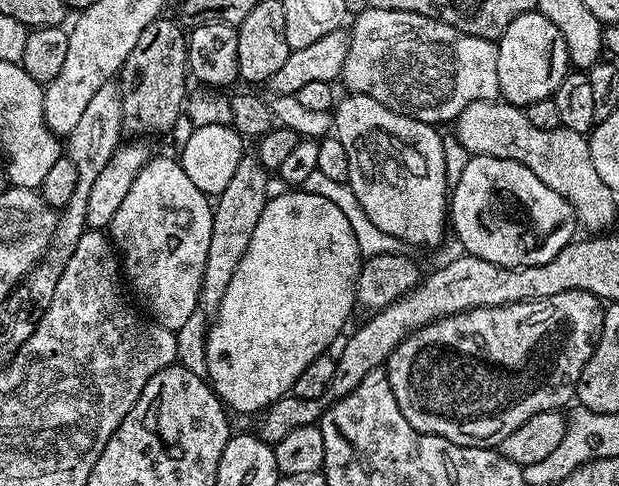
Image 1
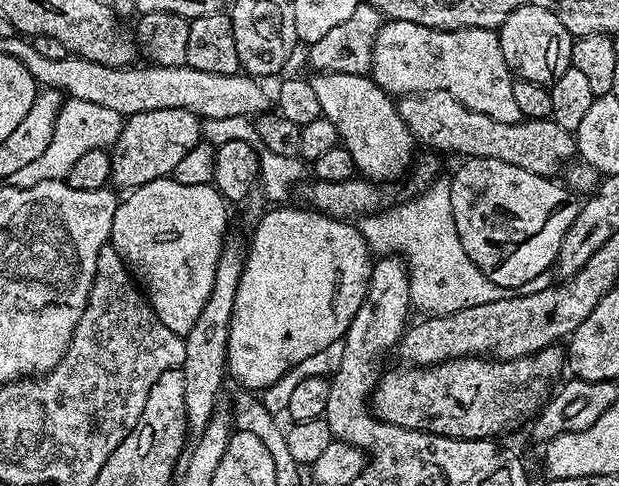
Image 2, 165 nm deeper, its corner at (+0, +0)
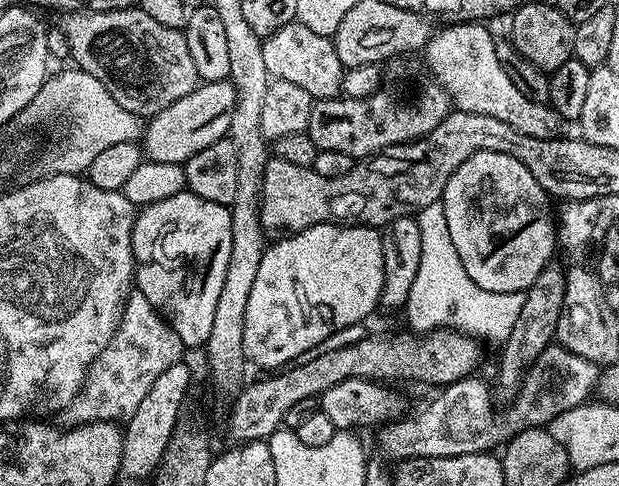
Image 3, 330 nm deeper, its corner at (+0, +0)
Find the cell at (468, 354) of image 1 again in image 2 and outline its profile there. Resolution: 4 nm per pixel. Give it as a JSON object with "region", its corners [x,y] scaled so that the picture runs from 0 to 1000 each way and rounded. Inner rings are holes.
{"region":[[[893,712],[840,741],[748,733],[712,749],[645,755],[635,765],[622,763],[612,792],[601,805],[598,831],[614,862],[625,872],[649,877],[670,889],[693,889],[703,897],[724,897],[730,905],[793,905],[806,899],[806,889],[817,887],[826,872],[837,870],[845,856],[858,858],[874,837],[885,815],[885,788],[905,763],[913,763],[914,733],[903,714]]]}

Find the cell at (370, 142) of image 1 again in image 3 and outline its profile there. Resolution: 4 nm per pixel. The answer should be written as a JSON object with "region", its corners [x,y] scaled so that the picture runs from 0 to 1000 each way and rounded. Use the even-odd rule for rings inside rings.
{"region":[[[473,45],[462,49],[425,76],[423,119],[430,119],[435,158],[475,169],[488,177],[507,202],[543,202],[551,195],[549,148],[553,134],[543,97],[528,74],[507,70],[493,49]]]}

